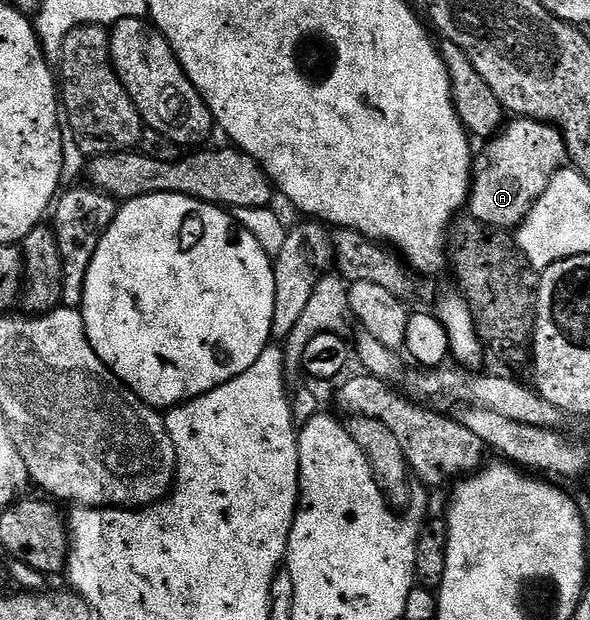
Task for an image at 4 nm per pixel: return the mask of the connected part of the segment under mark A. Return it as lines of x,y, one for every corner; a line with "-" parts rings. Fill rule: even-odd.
516,117
509,120
504,128
487,142
488,150
484,158
479,158
474,169
472,191
466,206
471,220
479,221
494,229
512,231
519,227
526,219
526,215
534,207
534,203
546,191
546,187
558,170
565,168
568,161
568,149
564,146
564,136
555,125
548,125
545,121
534,121
530,117

